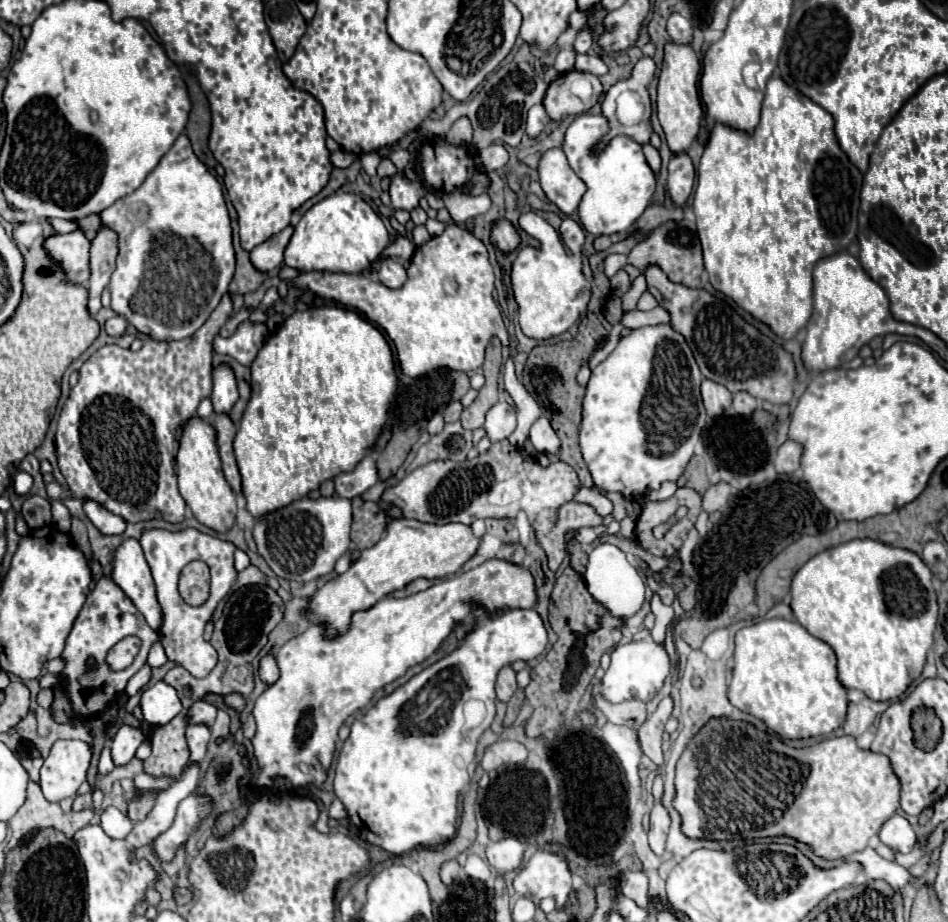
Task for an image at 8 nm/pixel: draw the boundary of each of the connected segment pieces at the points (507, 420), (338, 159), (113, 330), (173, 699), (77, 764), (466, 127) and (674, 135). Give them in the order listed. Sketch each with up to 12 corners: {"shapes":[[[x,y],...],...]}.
{"shapes":[[[508,402],[494,404],[484,428],[490,442],[516,430],[516,412]],[[338,150],[330,160],[336,168],[348,168],[356,156]],[[122,316],[108,318],[104,330],[108,336],[124,336],[126,320]],[[160,680],[140,694],[144,722],[162,726],[180,714],[176,688]],[[56,740],[40,770],[48,802],[74,796],[92,752]],[[466,116],[458,118],[446,140],[450,144],[470,144],[472,124]],[[666,42],[658,118],[672,152],[694,142],[704,116],[700,60]]]}

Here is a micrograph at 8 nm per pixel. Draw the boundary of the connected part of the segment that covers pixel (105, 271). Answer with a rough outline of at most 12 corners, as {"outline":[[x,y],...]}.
{"outline":[[100,228],[90,248],[88,312],[116,268],[116,234]]}

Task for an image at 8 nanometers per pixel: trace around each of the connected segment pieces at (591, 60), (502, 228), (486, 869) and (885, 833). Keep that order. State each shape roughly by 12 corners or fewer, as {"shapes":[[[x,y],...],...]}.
{"shapes":[[[578,54],[574,68],[604,76],[608,66],[598,54]],[[500,220],[492,228],[494,246],[510,252],[518,246],[514,226]],[[468,854],[464,870],[486,882],[490,866],[478,854]],[[904,816],[884,822],[880,840],[894,852],[910,852],[916,834]]]}

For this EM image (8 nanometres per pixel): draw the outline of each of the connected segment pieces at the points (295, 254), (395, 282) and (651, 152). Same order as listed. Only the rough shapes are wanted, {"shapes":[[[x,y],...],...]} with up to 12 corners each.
{"shapes":[[[336,192],[294,224],[284,264],[364,272],[390,244],[358,194]],[[384,258],[378,280],[388,288],[406,282],[406,270],[398,258]],[[644,144],[644,156],[654,174],[660,174],[660,154],[652,144]]]}

